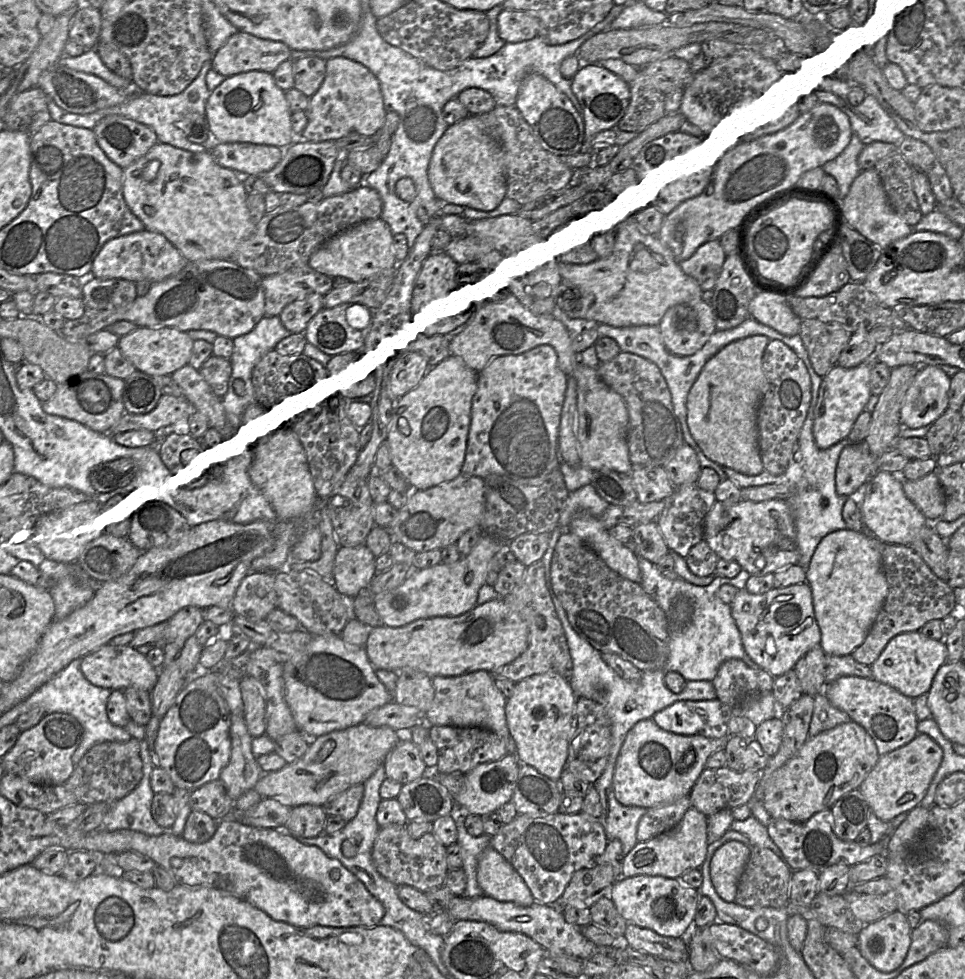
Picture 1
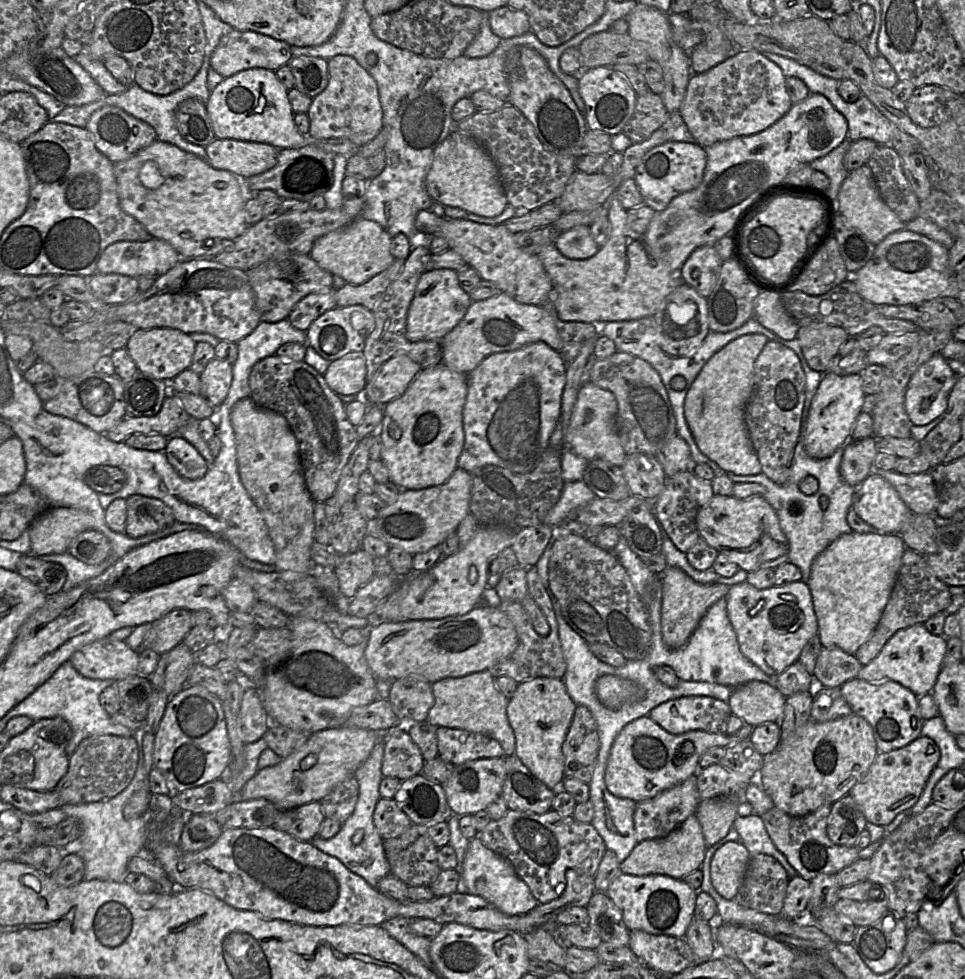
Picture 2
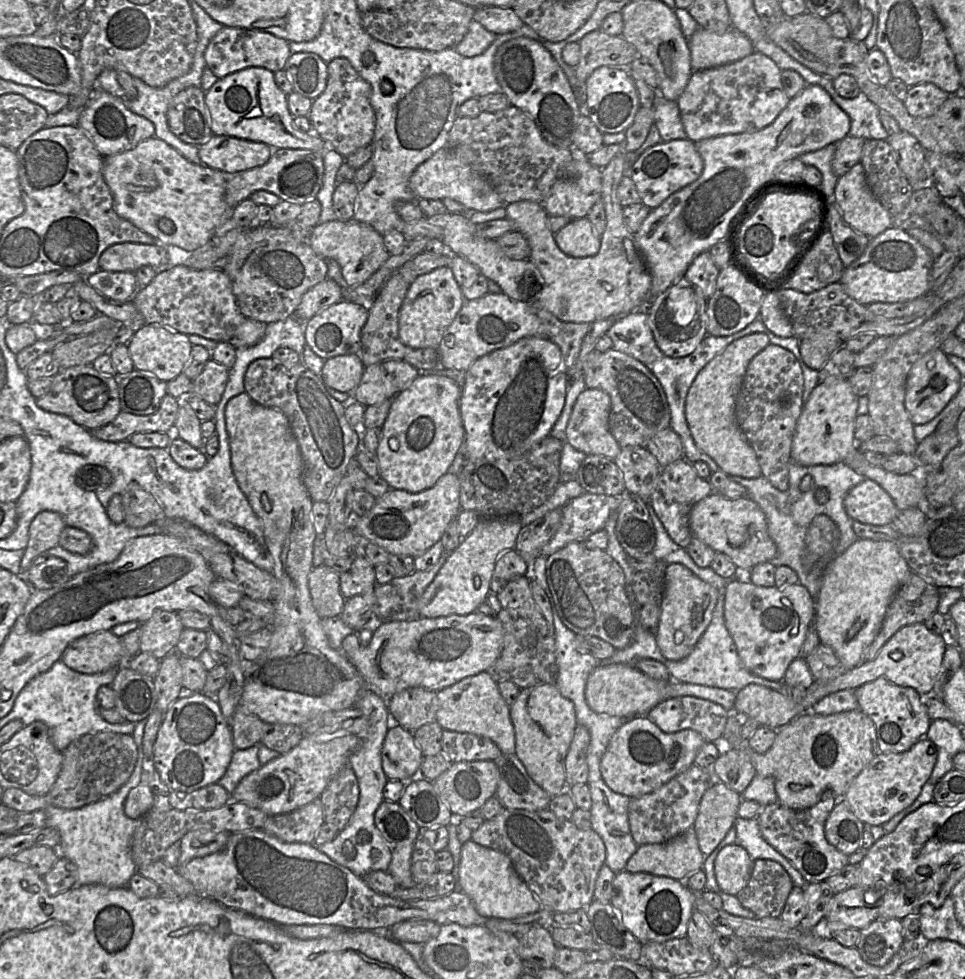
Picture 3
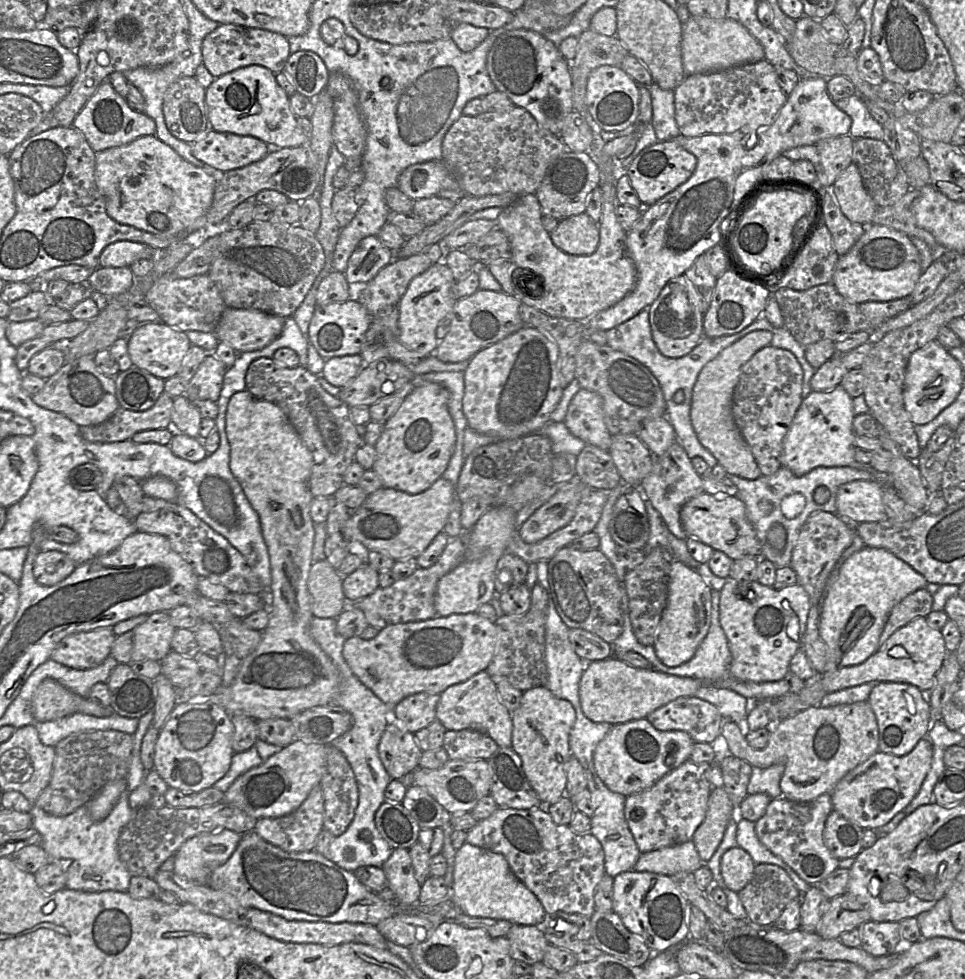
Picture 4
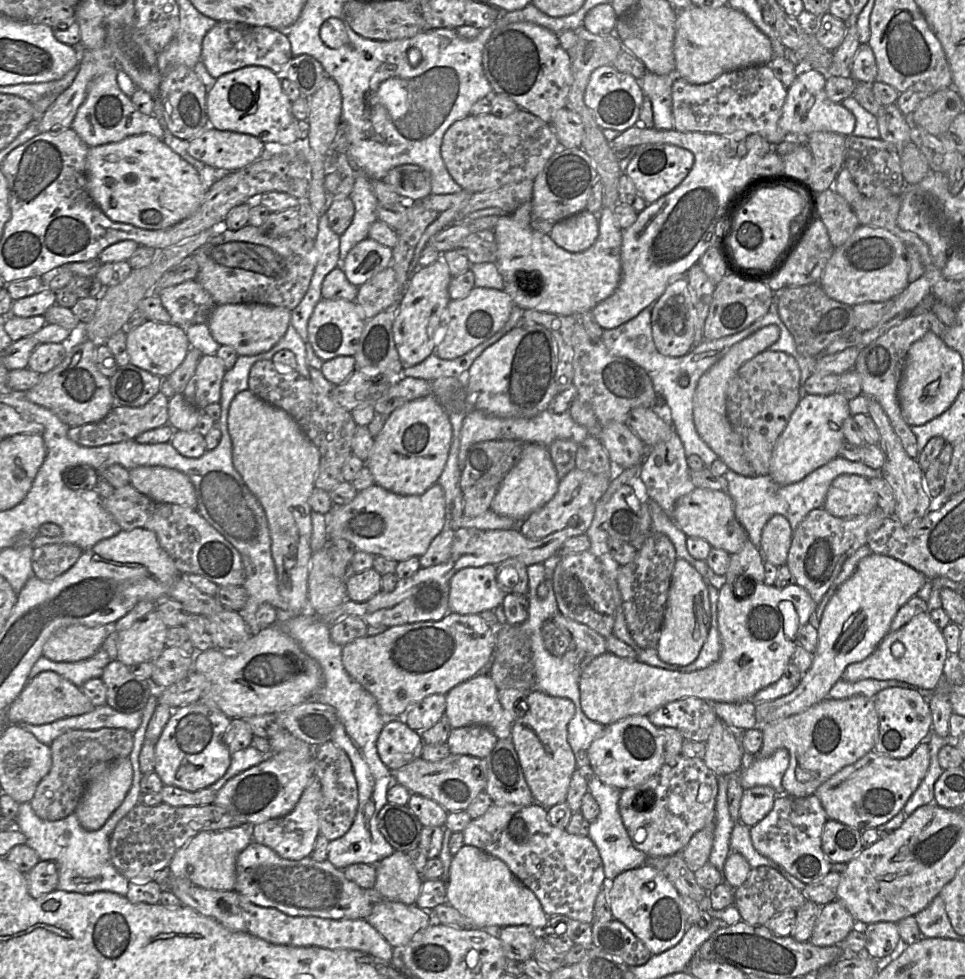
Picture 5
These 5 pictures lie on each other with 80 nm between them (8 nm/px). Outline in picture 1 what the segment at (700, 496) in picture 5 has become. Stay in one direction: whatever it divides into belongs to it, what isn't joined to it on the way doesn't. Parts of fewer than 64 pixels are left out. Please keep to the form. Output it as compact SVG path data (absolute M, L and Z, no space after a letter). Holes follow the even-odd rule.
M786 500L716 501L704 519L703 539L720 559L737 562L750 575L773 574L799 559L796 528Z

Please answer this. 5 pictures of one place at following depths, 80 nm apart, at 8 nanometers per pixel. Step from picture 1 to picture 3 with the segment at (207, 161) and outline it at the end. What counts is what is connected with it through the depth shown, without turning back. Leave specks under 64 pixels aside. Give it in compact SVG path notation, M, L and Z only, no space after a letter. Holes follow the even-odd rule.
M155 136L141 141L128 151L104 157L103 177L113 196L115 212L166 247L193 252L229 226L232 209L224 199L226 176L218 170L190 162Z

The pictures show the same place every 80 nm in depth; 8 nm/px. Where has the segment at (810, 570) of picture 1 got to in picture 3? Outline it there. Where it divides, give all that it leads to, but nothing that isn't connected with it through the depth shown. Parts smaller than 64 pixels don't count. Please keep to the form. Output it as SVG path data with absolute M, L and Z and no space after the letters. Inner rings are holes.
M861 538L826 566L815 600L815 627L820 643L832 648L847 669L852 669L863 662L864 653L876 638L894 595L907 581L910 572L895 543Z

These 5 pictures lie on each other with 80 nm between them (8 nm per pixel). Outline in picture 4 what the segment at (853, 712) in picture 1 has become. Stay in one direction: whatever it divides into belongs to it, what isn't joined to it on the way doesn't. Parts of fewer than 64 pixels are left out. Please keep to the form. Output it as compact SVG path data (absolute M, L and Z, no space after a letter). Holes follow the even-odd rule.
M880 682L874 685L867 700L878 724L879 751L896 756L910 753L924 738L932 723L933 716L925 692L906 683Z

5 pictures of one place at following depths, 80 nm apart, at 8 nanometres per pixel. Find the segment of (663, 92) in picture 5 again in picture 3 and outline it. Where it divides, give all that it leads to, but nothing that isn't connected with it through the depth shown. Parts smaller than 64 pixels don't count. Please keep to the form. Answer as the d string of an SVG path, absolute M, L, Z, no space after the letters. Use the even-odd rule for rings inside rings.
M655 92L652 107L654 107L654 123L663 142L687 139L676 101L665 99L662 95Z

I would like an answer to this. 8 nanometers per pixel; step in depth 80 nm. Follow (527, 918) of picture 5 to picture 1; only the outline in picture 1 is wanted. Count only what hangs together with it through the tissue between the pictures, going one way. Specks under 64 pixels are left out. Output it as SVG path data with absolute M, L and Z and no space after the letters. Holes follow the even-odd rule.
M486 848L478 859L477 882L484 895L501 902L513 902L520 906L530 906L535 902L531 891L515 868L494 848Z

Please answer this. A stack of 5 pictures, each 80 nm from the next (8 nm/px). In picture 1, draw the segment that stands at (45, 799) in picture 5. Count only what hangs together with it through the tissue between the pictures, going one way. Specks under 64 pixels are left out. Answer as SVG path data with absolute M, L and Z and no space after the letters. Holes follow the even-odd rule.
M131 738L126 742L102 742L90 748L76 764L70 777L63 783L79 803L90 805L97 802L114 803L125 797L141 781L143 763L140 741Z

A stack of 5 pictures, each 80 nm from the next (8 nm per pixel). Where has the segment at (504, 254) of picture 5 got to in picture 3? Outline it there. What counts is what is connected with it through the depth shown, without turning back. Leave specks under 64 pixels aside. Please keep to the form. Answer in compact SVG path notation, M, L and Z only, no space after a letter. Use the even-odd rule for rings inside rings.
M621 152L618 155L616 155L608 165L606 165L604 168L601 169L601 177L602 177L602 201L604 203L605 207L605 213L606 213L606 228L604 233L602 234L600 238L600 248L596 255L591 257L584 257L584 258L574 258L569 257L566 254L564 254L559 247L557 246L555 240L554 240L554 233L549 229L548 226L548 214L544 210L543 206L537 202L529 201L529 200L523 200L518 201L514 203L506 204L505 210L506 210L506 219L512 221L516 227L515 231L521 232L524 237L526 238L529 246L530 246L530 256L529 260L536 266L536 268L541 273L543 279L544 279L544 285L543 289L538 288L531 288L528 284L524 284L524 280L522 280L522 293L526 295L527 297L527 303L530 303L531 306L538 306L543 307L546 310L548 310L550 313L552 313L554 316L556 316L559 320L563 322L573 322L573 323L593 323L598 320L607 319L607 318L621 318L626 316L627 314L639 310L639 309L645 309L645 307L650 303L652 297L651 297L651 287L652 287L652 277L651 274L647 268L647 265L637 247L637 244L634 239L634 235L630 233L630 231L626 228L623 222L623 207L620 204L617 196L617 190L618 186L620 184L620 181L622 177L626 174L626 159L624 159L624 154Z

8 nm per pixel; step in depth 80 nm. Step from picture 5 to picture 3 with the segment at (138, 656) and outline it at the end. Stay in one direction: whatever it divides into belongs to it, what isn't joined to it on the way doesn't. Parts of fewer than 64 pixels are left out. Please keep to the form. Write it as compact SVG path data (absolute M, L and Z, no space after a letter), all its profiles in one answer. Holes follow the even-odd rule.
M156 611L140 625L140 652L147 652L158 660L175 651L184 626L174 611Z

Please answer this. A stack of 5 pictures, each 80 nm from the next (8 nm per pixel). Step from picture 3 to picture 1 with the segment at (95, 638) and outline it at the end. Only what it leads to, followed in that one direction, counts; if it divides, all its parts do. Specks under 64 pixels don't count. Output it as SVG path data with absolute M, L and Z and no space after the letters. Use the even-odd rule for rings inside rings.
M106 643L95 648L81 658L80 669L85 678L93 685L110 690L124 690L136 687L152 691L158 679L159 669L154 668L144 654L130 645L113 645Z

